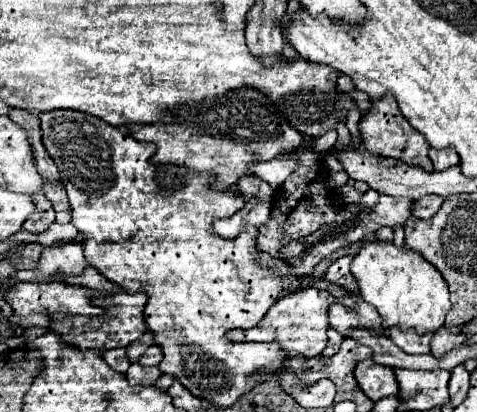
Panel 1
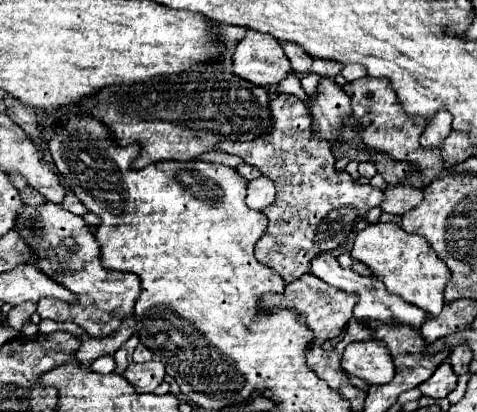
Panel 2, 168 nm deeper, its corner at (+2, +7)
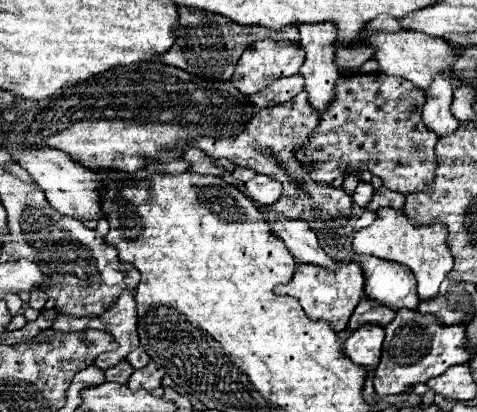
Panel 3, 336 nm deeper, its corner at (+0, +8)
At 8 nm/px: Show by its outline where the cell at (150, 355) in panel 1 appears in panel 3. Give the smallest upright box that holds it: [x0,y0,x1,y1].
[126,346,150,368]

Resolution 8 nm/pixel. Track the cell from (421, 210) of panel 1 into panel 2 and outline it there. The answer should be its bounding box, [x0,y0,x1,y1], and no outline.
[380,185,422,215]

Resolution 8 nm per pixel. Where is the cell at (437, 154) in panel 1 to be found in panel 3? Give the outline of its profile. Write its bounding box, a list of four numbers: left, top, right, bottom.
[422,76,458,136]

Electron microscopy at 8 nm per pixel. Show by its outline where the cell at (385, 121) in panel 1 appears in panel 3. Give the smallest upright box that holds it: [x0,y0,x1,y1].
[296,74,438,194]

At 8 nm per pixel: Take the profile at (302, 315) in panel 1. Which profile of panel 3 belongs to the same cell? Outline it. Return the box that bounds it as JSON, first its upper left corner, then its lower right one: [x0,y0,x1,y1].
[274,262,364,332]

